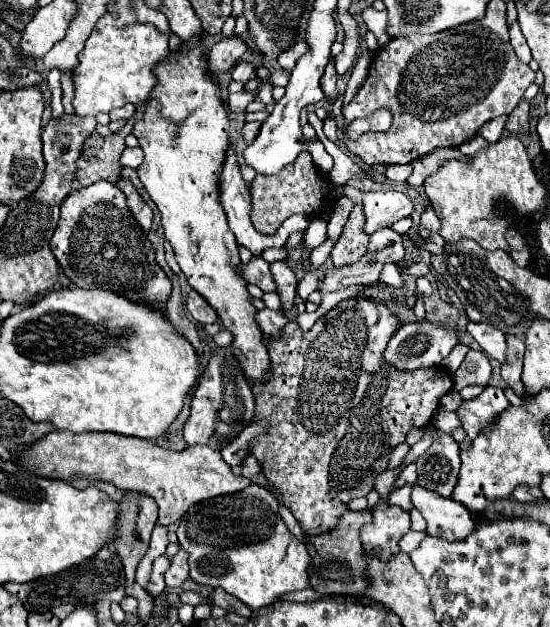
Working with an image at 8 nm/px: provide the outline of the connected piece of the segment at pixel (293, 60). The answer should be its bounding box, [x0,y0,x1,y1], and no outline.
[277,42,307,70]

